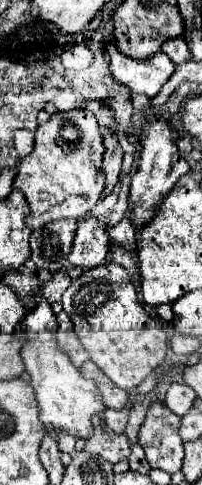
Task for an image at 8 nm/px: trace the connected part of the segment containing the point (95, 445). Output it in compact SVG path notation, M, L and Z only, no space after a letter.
M99 426L95 428L93 436L89 438L89 442L85 444L85 448L93 454L99 454L101 458L105 458L111 464L117 464L121 460L125 460L131 450L129 450L129 440L125 438L125 434L115 434L115 432L103 432L99 430Z

